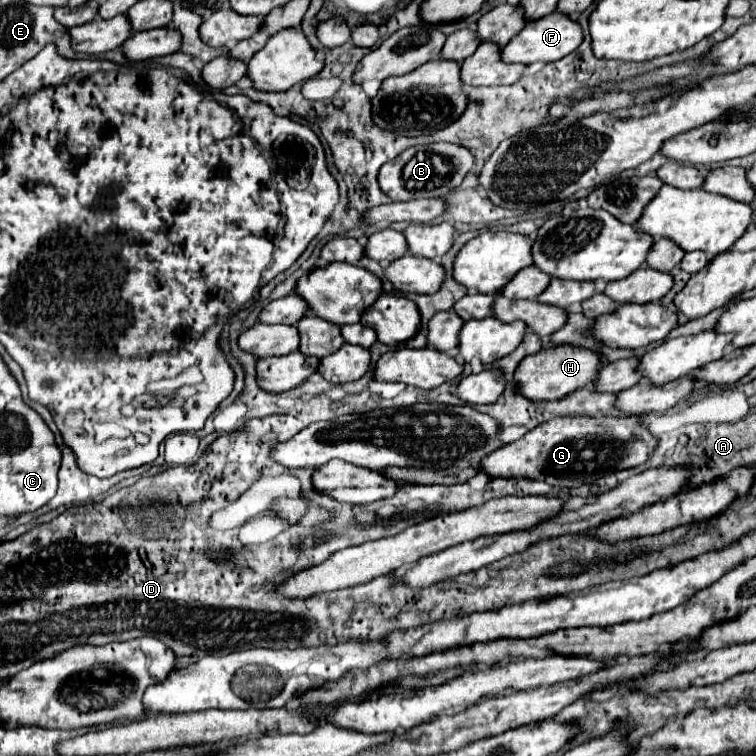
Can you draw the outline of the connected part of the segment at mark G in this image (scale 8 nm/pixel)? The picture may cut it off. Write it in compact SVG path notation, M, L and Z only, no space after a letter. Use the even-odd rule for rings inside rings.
M556 417L528 431L522 439L496 449L490 457L484 457L480 471L502 479L532 477L554 487L592 483L614 471L640 465L650 457L656 439L640 427L638 419L640 417L606 417L600 423L600 417Z

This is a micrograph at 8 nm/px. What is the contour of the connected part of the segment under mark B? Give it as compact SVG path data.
M430 143L430 145L416 145L400 153L396 159L382 165L378 173L380 189L392 201L410 201L420 197L442 197L450 189L458 187L466 173L472 169L474 157L468 149L454 145L454 143Z

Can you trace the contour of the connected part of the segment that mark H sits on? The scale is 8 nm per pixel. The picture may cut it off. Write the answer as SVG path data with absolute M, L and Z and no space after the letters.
M550 347L550 349L540 349L536 355L528 355L522 359L522 365L518 365L518 369L514 371L514 381L518 385L518 391L530 399L530 401L554 401L554 399L562 399L568 393L576 391L576 389L584 389L584 385L588 387L596 377L598 377L598 369L600 369L600 355L590 351L590 349L582 349L582 347Z

